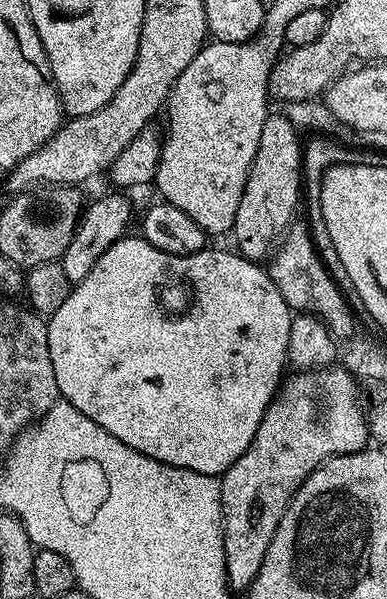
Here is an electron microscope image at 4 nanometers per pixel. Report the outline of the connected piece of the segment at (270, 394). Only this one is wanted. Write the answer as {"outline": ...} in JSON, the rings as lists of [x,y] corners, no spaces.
{"outline":[[[123,237],[112,244],[92,265],[88,277],[84,281],[73,284],[70,296],[56,309],[56,313],[49,316],[46,328],[48,329],[48,353],[52,357],[52,369],[56,373],[56,385],[61,398],[69,401],[84,417],[88,417],[100,429],[112,433],[124,445],[144,453],[161,463],[173,467],[192,469],[196,473],[221,476],[238,458],[248,449],[268,405],[279,390],[278,378],[282,370],[287,370],[288,337],[290,336],[290,321],[292,312],[290,306],[280,297],[280,289],[272,281],[269,270],[259,265],[253,259],[245,259],[237,250],[210,251],[203,249],[191,255],[173,255],[156,249],[144,238]]]}

